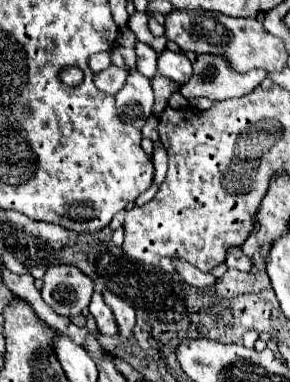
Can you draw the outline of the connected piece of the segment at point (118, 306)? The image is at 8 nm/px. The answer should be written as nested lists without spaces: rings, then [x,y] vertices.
[[[104,290],[104,302],[112,308],[112,312],[114,312],[114,320],[116,320],[116,324],[118,324],[118,334],[122,336],[122,338],[126,338],[126,340],[130,340],[130,336],[132,336],[132,330],[134,330],[134,308],[126,302],[126,300],[122,300],[122,298],[118,298],[118,296],[114,296],[112,292],[108,292],[108,290]]]

